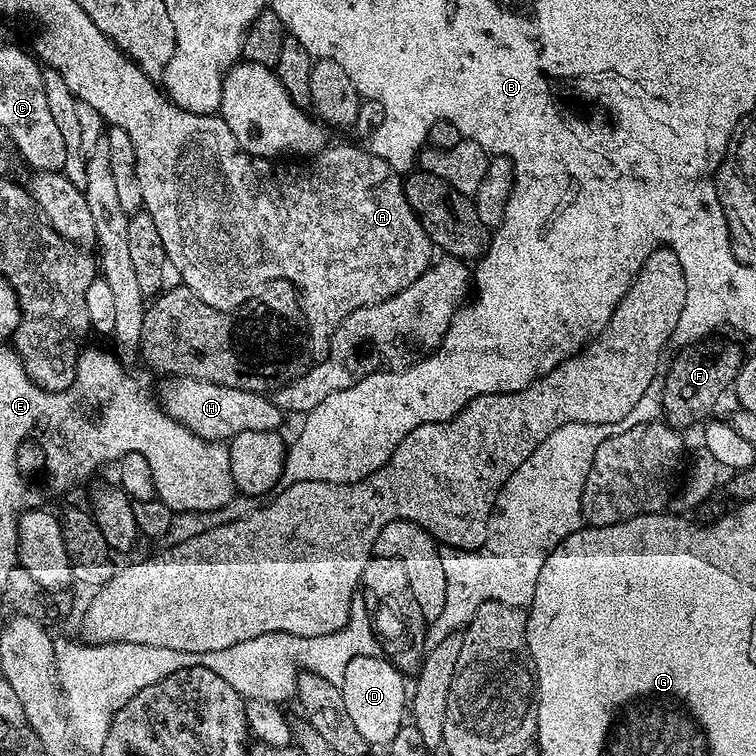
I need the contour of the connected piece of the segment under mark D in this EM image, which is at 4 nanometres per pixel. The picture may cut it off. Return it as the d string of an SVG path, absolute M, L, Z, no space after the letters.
M359 655L346 666L341 684L343 702L354 726L370 746L391 744L398 730L405 723L408 710L408 684L405 675L398 671L383 655Z

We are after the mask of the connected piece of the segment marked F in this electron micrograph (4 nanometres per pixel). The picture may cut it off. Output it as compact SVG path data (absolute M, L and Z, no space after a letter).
M715 340L681 347L664 376L664 389L658 395L658 401L663 408L663 419L677 430L707 421L713 415L712 407L727 388L729 391L735 385L738 370L744 365L745 353L740 352L738 345Z

